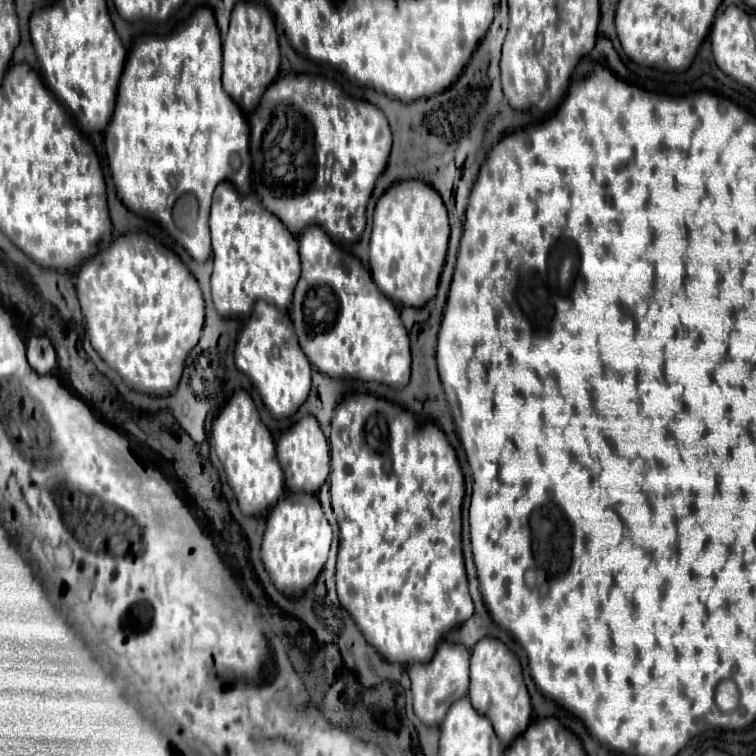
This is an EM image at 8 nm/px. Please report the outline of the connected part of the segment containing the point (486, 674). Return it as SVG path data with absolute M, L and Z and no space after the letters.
M484 637L472 649L470 659L470 693L468 693L474 709L488 717L498 739L504 745L510 745L518 735L522 735L532 717L530 697L524 685L522 669L518 657L500 641L492 637Z

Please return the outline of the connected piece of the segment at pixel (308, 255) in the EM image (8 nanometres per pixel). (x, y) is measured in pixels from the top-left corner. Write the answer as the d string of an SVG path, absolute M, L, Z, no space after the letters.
M308 227L300 237L300 259L302 259L302 277L294 291L294 301L288 311L300 347L310 359L310 363L322 373L332 379L338 377L352 377L360 381L376 381L388 387L402 389L408 385L410 379L410 343L408 333L400 321L400 313L386 295L374 287L370 279L370 271L362 267L362 263L344 253L322 227Z

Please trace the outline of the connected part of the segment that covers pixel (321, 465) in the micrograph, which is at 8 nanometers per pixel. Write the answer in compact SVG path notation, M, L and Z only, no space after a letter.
M312 415L302 417L292 429L282 433L278 443L276 443L276 453L278 453L278 461L282 463L288 491L292 491L292 493L298 493L298 491L316 493L324 485L324 481L328 479L330 447L328 447L328 441L326 441L316 417L312 417Z

